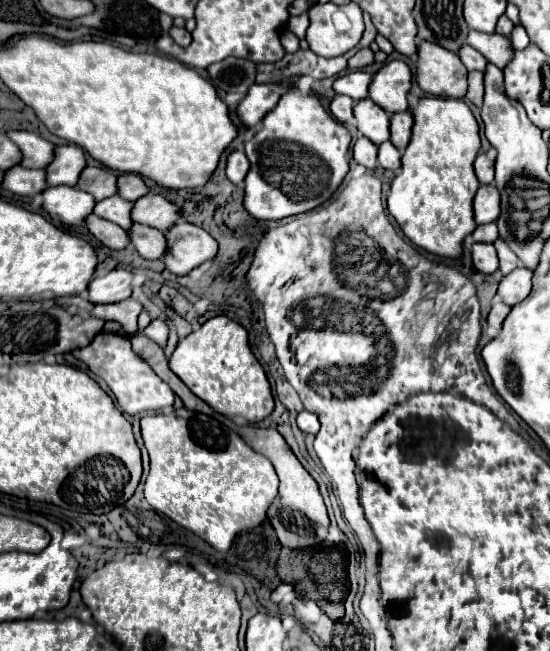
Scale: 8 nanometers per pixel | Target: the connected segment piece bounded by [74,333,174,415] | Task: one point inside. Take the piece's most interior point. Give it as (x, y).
(137, 388)

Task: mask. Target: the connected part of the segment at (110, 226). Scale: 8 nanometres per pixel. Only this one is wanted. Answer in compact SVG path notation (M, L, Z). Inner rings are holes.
M90 213L90 215L86 217L84 225L86 225L86 229L88 229L98 241L102 241L102 243L104 243L106 247L110 247L110 249L124 249L124 247L130 243L128 233L126 233L120 225L116 225L116 223L112 223L112 221L106 221L106 219L100 219L100 217L94 215L94 213Z

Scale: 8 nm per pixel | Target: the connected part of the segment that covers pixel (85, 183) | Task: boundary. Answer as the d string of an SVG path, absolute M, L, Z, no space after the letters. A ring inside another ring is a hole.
M86 167L80 173L76 187L90 193L94 199L104 199L116 193L116 171L106 167Z

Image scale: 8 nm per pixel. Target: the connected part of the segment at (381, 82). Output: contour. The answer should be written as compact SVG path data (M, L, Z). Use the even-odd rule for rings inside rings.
M388 61L370 83L370 97L388 115L408 111L406 95L412 85L410 67L404 61Z

